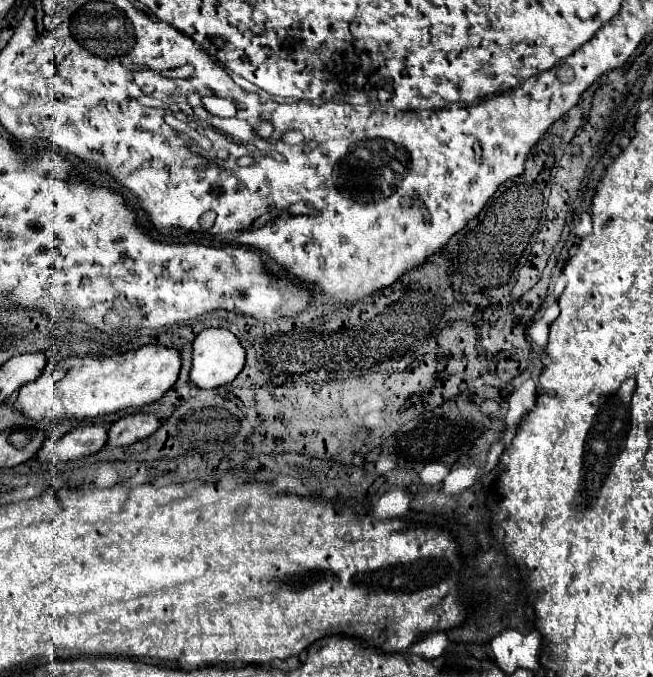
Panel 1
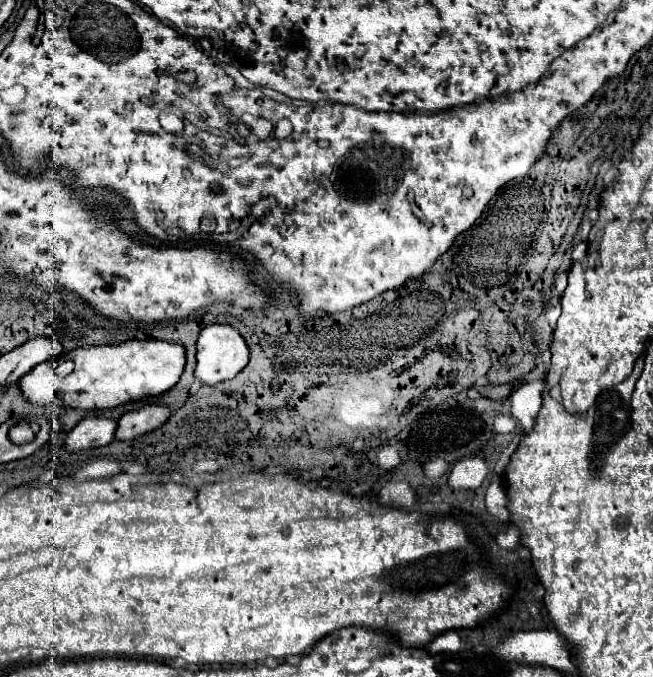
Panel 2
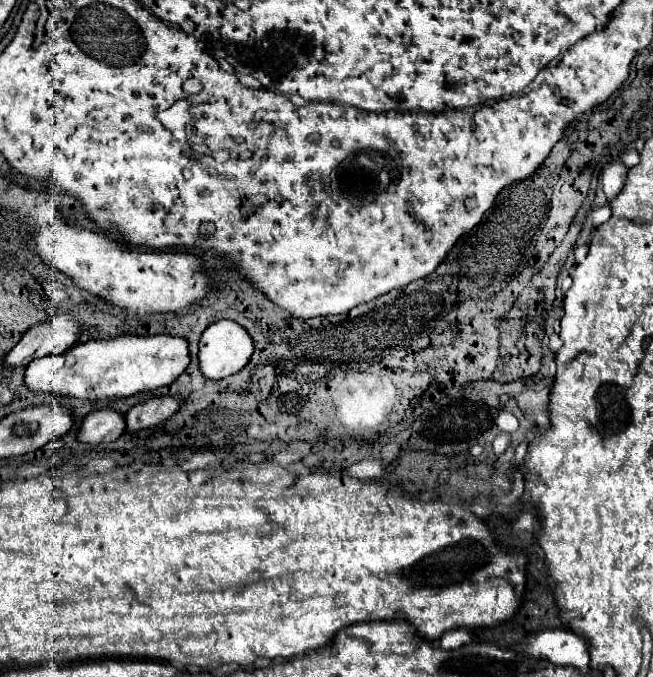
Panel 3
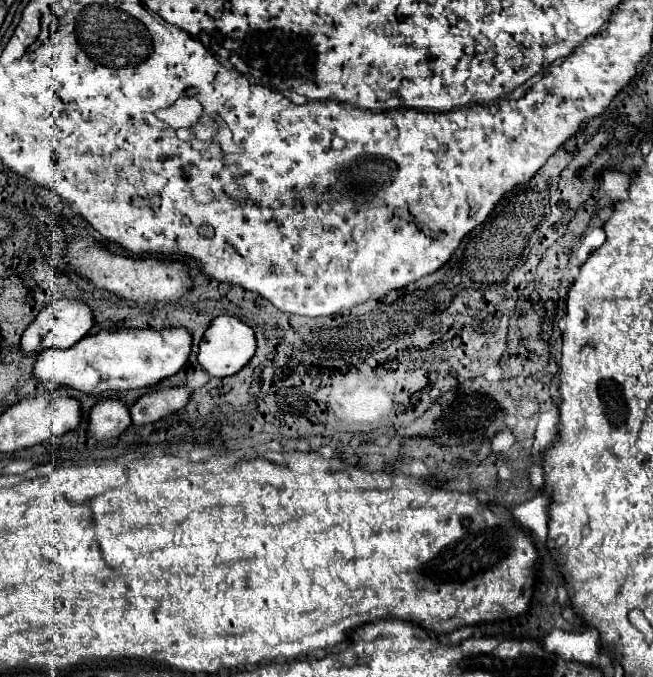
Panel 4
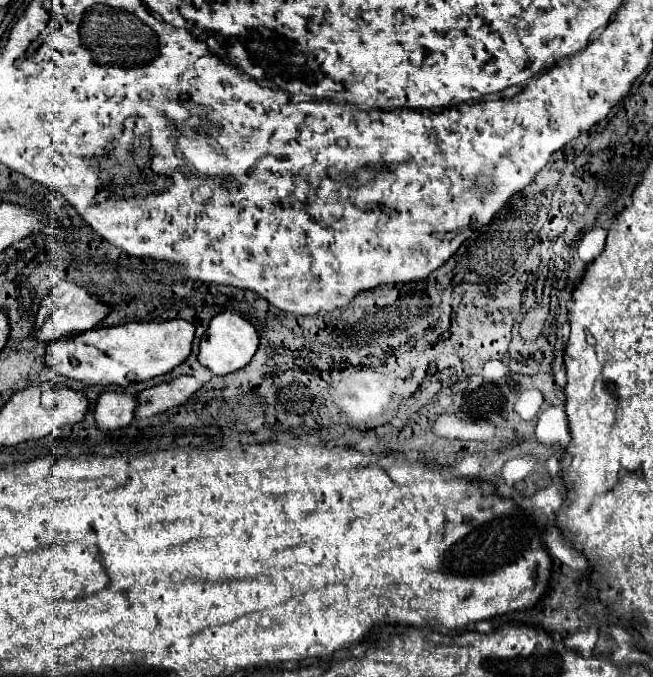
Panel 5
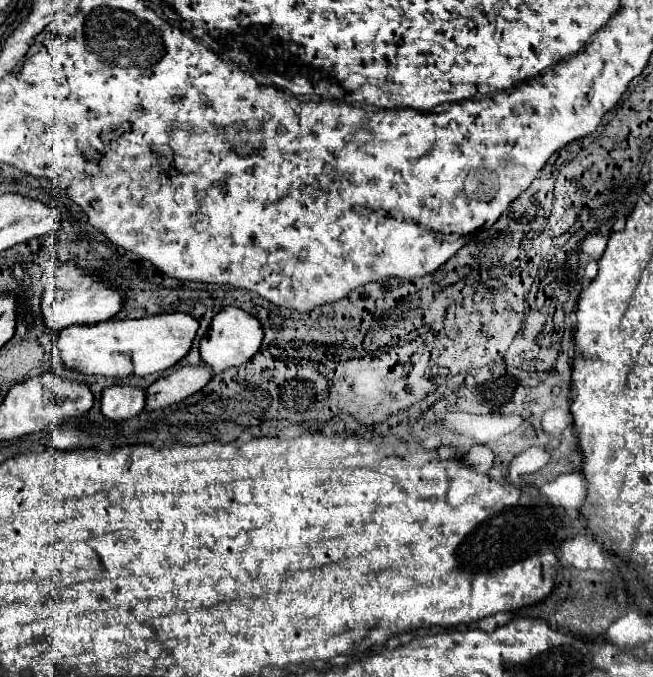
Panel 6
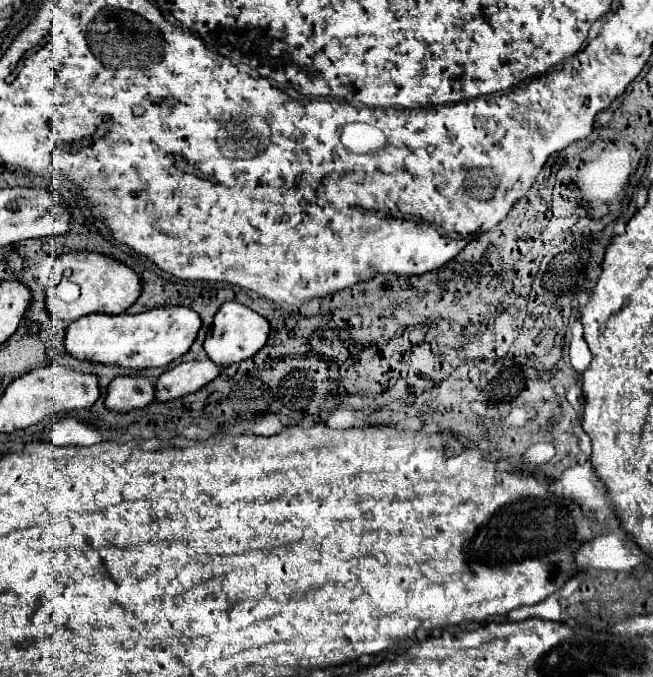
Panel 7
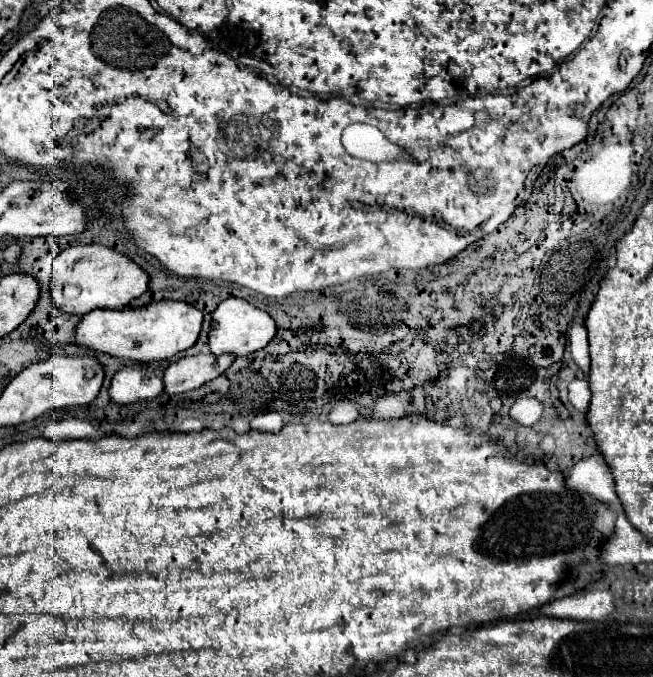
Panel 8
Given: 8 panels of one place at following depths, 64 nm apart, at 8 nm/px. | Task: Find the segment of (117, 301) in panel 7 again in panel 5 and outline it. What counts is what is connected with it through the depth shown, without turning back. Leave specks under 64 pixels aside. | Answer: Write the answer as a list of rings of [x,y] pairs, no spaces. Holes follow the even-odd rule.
[[[62,280],[48,298],[42,300],[38,314],[36,314],[36,322],[34,322],[34,330],[32,330],[32,338],[36,342],[58,342],[64,338],[74,338],[86,330],[92,330],[100,324],[100,320],[110,312],[110,306],[102,304],[96,296],[90,296],[84,288]]]

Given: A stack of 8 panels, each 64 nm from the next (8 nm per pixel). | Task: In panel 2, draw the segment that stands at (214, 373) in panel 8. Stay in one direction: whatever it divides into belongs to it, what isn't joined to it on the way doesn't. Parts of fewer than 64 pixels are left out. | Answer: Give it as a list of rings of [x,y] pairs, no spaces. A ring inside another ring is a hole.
[[[158,404],[144,406],[140,410],[132,410],[118,420],[114,440],[134,440],[140,434],[160,428],[168,420],[168,416],[170,416],[170,408],[158,406]]]

